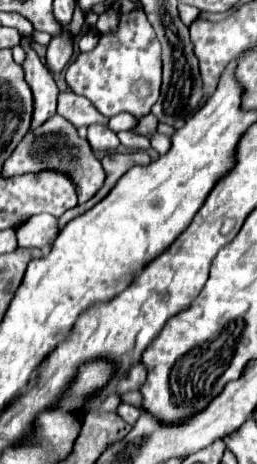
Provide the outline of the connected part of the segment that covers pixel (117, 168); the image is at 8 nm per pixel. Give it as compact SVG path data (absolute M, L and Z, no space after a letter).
M113 152L113 154L105 156L105 158L101 160L103 170L105 170L105 182L103 182L101 190L99 190L89 202L85 202L85 204L79 206L79 208L87 210L87 208L91 208L93 204L97 204L99 200L103 200L103 198L105 198L105 192L109 192L109 188L113 188L113 184L127 172L127 168L131 168L131 166L135 166L135 164L149 164L149 162L151 162L151 158L149 158L147 152L131 152L131 154Z

